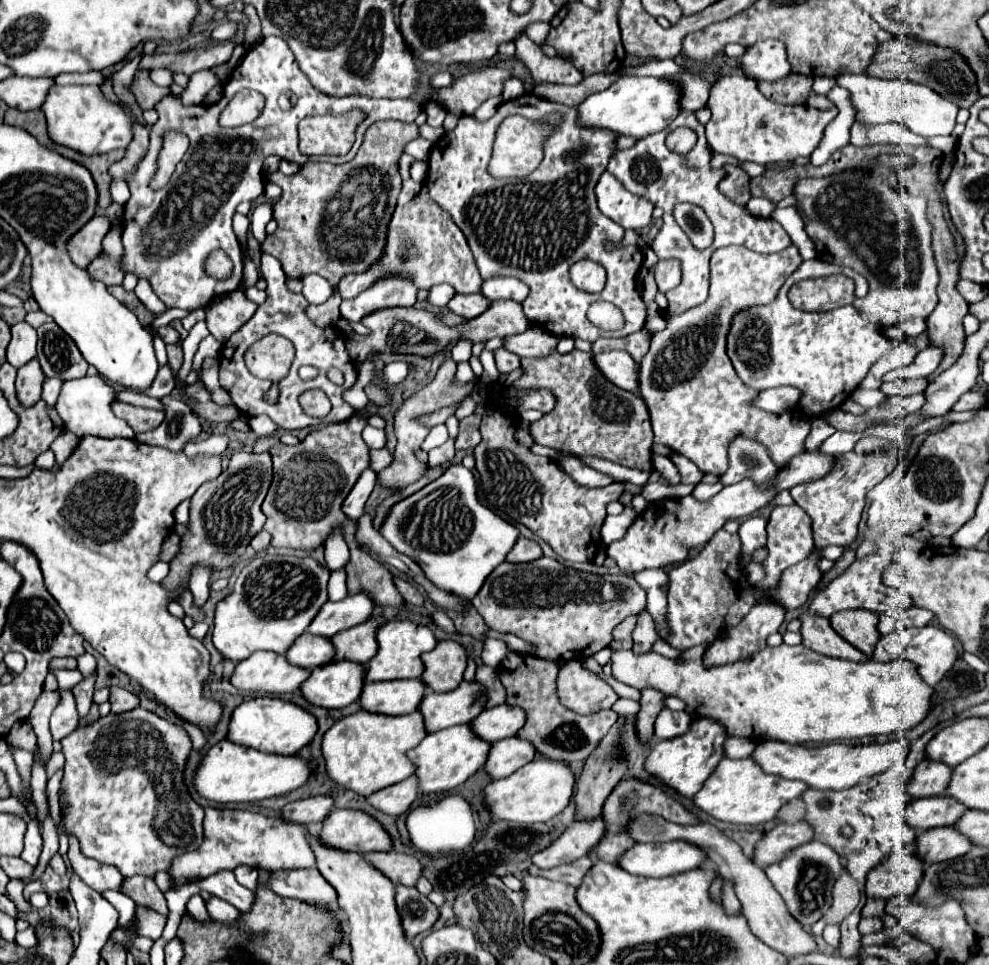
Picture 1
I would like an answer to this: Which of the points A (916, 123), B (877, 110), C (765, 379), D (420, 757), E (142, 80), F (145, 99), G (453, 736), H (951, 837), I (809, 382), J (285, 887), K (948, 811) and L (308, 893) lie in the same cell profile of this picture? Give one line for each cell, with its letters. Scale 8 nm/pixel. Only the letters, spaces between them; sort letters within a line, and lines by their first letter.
A B
C I
D G
E F
H
J L
K

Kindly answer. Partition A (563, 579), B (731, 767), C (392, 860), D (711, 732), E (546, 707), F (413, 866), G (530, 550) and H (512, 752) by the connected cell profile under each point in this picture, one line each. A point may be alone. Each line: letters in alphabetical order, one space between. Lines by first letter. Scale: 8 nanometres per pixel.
A
B
C F
D
E
G
H

